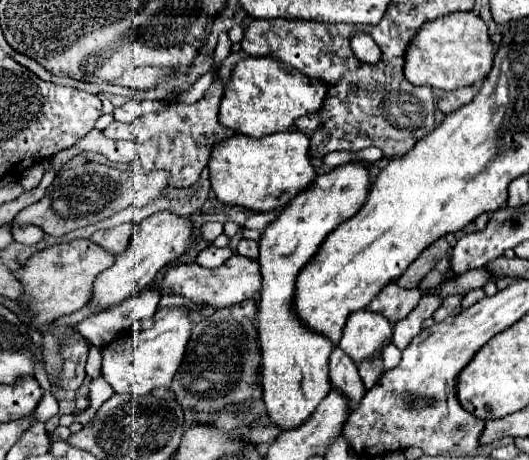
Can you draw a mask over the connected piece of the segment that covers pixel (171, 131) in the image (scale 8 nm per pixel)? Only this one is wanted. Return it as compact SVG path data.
M215 75L211 87L205 91L205 97L201 97L197 103L193 105L175 103L175 105L169 105L167 109L141 115L135 123L113 121L105 129L105 135L115 139L131 139L137 143L139 157L133 163L129 163L127 169L133 169L135 173L151 173L153 169L167 171L171 175L169 177L171 187L191 187L193 183L197 183L201 169L209 163L209 157L197 155L197 149L211 151L213 145L235 135L231 129L225 129L219 123L219 103L223 99L223 91L225 91L225 85Z

